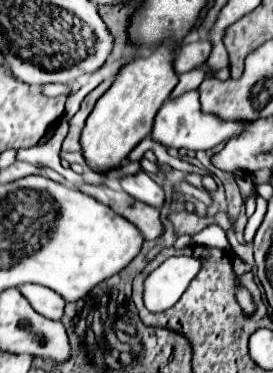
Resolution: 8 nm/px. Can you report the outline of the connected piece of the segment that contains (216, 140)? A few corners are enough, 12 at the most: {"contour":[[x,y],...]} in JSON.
{"contour":[[196,91],[166,99],[152,139],[206,151],[244,123],[204,113]]}

